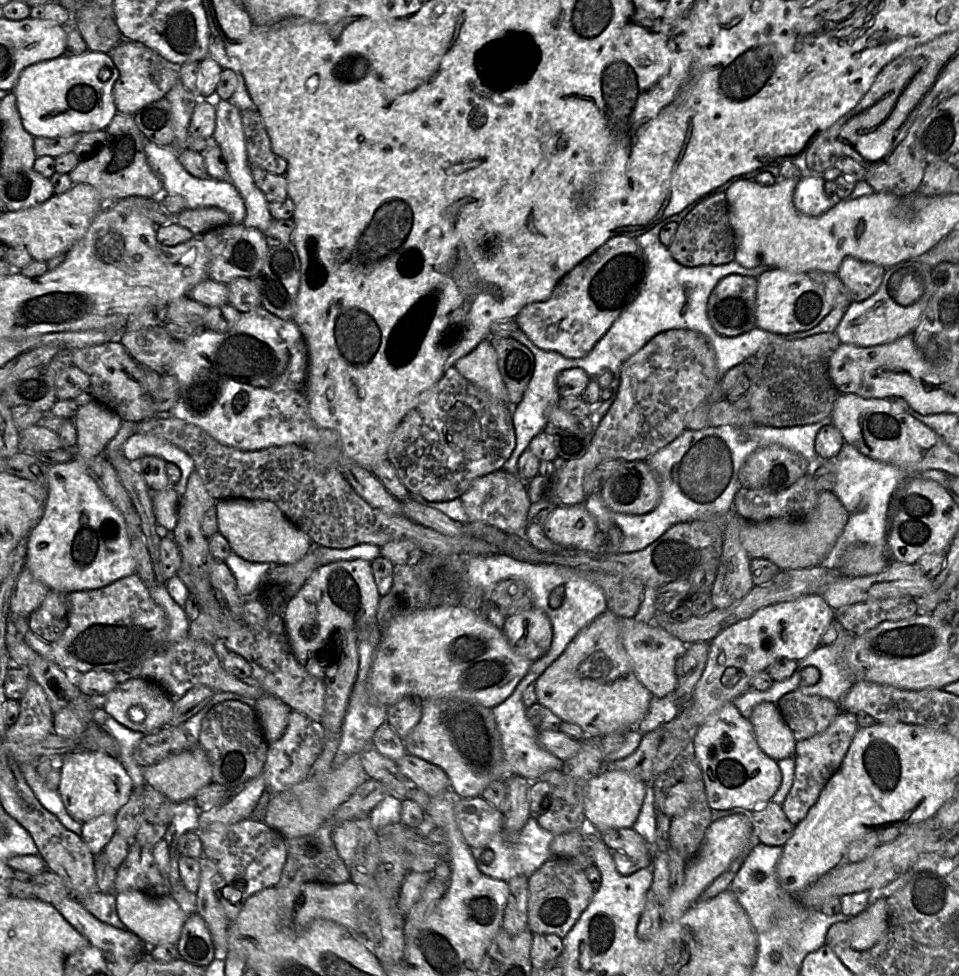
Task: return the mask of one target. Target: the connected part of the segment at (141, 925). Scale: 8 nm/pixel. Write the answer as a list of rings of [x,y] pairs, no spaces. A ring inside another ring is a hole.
[[[125,891],[116,895],[117,911],[126,929],[137,935],[149,947],[163,943],[177,944],[187,914],[169,894],[160,898],[152,898],[140,891]]]

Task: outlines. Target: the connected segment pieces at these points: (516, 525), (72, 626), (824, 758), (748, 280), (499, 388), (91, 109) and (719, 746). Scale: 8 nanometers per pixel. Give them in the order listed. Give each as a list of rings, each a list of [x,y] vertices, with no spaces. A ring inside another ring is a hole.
[[[503,469],[483,475],[475,479],[459,499],[471,522],[483,522],[518,536],[526,535],[531,502],[527,495],[527,483],[517,475]]]
[[[137,573],[99,589],[66,594],[65,601],[68,626],[63,635],[51,643],[53,662],[64,670],[76,674],[89,671],[112,673],[125,667],[140,667],[147,659],[169,646],[167,645],[167,615],[154,603],[148,588]]]
[[[840,711],[823,733],[796,742],[794,781],[782,804],[783,811],[793,825],[798,825],[806,817],[826,784],[838,771],[858,730],[856,714]]]
[[[730,274],[712,289],[707,301],[707,316],[713,329],[722,336],[735,337],[755,326],[757,278]]]
[[[489,338],[482,340],[469,354],[459,359],[454,368],[475,386],[509,404],[506,386],[498,368],[498,357]]]
[[[91,50],[27,66],[13,89],[25,130],[34,137],[53,138],[104,129],[117,113],[113,86],[118,77],[119,71],[109,54]],[[103,68],[111,71],[107,80],[100,79]]]
[[[733,702],[726,703],[696,730],[693,746],[712,810],[740,808],[752,812],[772,800],[781,785],[778,762],[761,750],[749,719],[741,715]]]

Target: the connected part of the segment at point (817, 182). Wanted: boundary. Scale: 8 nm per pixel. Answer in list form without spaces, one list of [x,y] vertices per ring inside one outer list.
[[[804,172],[793,193],[795,209],[807,216],[819,216],[840,201],[839,199],[832,200],[826,196],[824,183],[822,175]]]

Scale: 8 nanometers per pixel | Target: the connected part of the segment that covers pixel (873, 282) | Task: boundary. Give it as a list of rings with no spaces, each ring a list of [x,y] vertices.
[[[851,256],[843,259],[837,272],[852,302],[872,296],[880,287],[884,274],[884,267]]]

